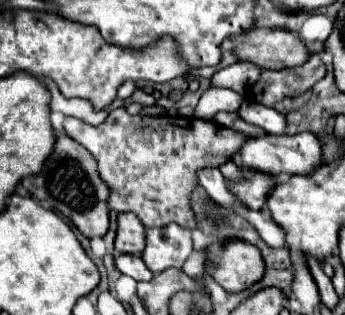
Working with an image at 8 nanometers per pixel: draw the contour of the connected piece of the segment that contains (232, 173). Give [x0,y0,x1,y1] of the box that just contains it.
[219,160,241,182]

